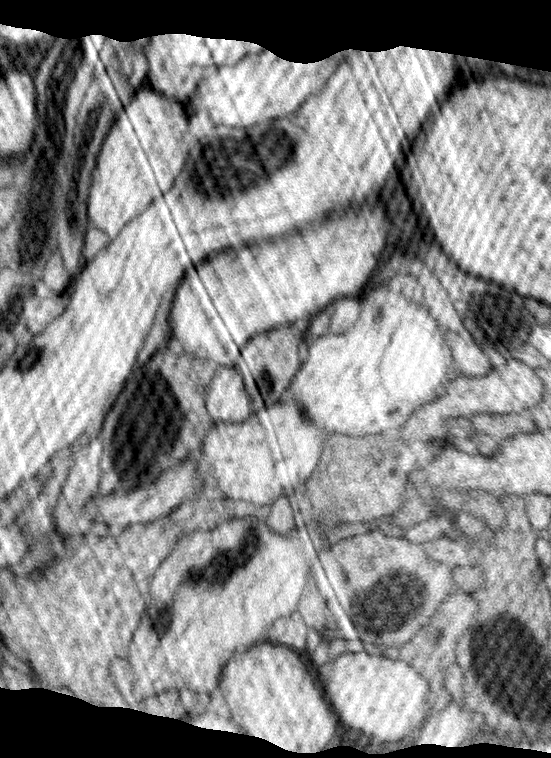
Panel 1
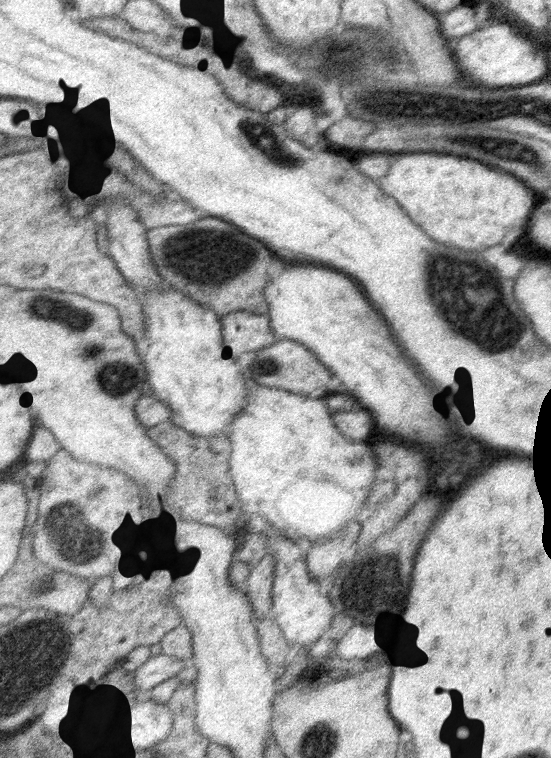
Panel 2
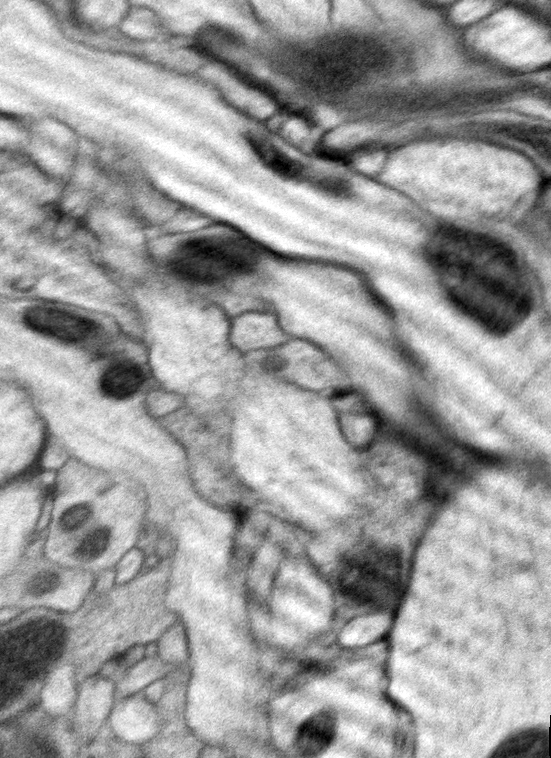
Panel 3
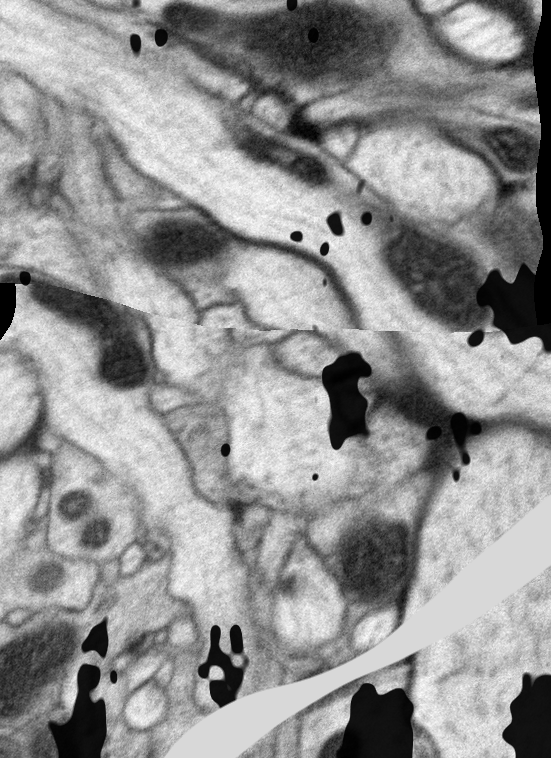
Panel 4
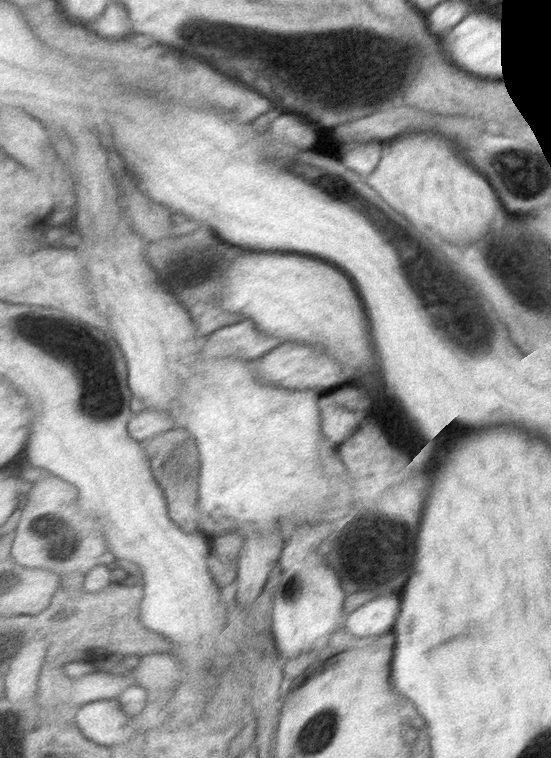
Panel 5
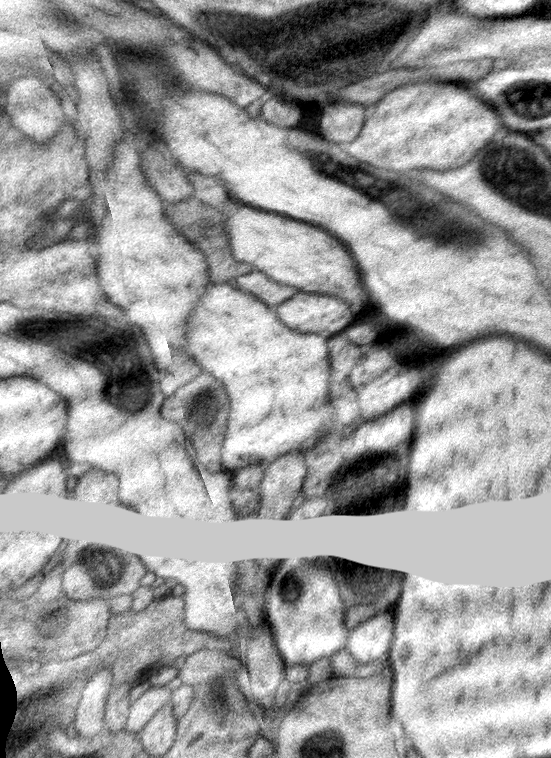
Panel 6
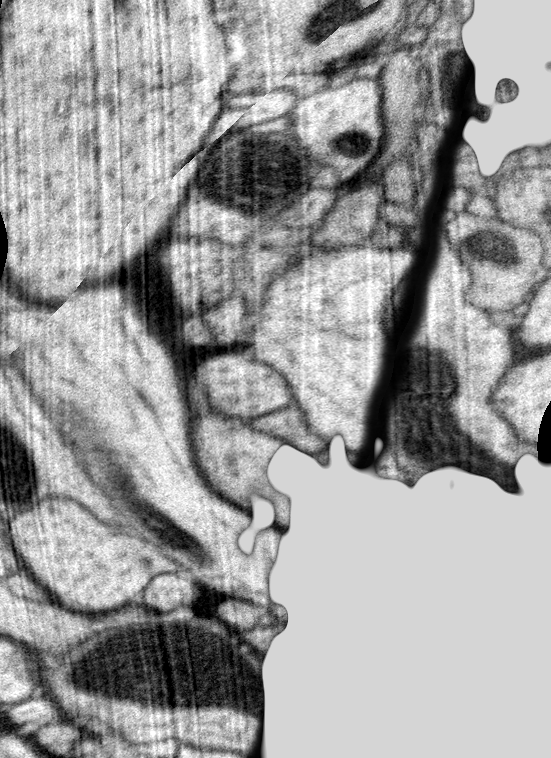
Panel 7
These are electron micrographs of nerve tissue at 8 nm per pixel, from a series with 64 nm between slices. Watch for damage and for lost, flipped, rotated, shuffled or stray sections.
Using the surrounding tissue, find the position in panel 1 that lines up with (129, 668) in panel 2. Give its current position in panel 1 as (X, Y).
(550, 563)

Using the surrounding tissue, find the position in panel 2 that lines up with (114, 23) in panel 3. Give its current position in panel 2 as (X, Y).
(113, 9)

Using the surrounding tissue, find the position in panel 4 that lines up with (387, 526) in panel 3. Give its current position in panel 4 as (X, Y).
(391, 504)

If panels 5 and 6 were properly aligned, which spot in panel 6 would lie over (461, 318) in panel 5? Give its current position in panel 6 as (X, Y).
(458, 233)

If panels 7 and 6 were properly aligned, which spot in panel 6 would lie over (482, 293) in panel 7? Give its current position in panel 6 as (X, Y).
(107, 487)

